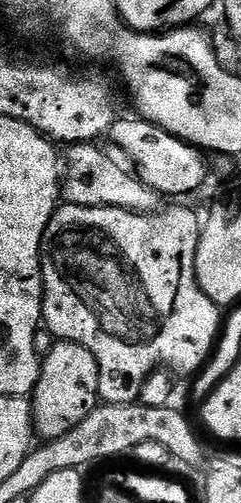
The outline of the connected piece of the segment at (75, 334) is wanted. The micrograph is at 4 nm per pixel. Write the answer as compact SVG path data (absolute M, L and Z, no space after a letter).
M65 204L53 214L53 219L45 229L45 235L41 241L41 280L43 283L41 316L44 329L49 329L54 334L52 336L54 339L74 342L93 353L101 373L97 393L100 401L105 404L127 404L138 401L143 384L158 368L168 368L174 375L196 375L206 365L207 359L214 353L219 342L217 333L221 330L222 307L211 301L203 292L201 285L197 283L195 260L201 239L202 215L197 215L189 206L169 206L166 210L165 208L166 206L158 208L152 213L137 213L134 210L123 210L119 207L102 206L101 209L97 209L94 206Z

